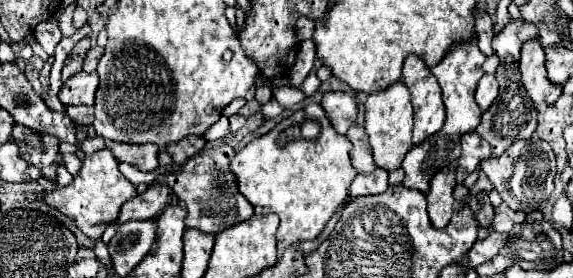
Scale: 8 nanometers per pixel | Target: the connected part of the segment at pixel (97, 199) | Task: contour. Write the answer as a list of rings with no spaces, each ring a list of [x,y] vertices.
[[[99,150],[93,152],[89,156],[85,156],[83,160],[83,168],[81,172],[75,176],[75,180],[65,186],[65,188],[57,188],[51,194],[45,194],[45,202],[53,208],[57,208],[61,214],[65,214],[69,220],[73,220],[73,224],[93,242],[97,242],[101,238],[101,234],[105,232],[105,228],[109,224],[117,222],[119,216],[119,208],[123,202],[127,202],[129,198],[137,196],[135,186],[119,172],[117,168],[117,160],[113,158],[111,150]]]

